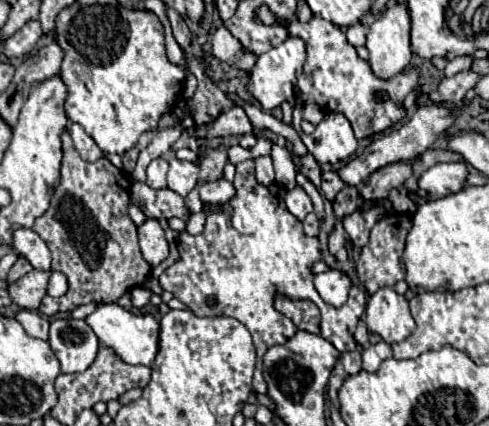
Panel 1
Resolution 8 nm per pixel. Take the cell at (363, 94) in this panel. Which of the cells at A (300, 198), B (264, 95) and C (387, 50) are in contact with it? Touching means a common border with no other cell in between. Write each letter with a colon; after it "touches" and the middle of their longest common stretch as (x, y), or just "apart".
A: apart
B: touches (302, 65)
C: touches (383, 78)

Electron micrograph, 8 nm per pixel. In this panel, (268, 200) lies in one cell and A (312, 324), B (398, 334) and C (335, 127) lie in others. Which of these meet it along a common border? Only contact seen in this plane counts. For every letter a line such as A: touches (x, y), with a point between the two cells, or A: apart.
A: touches (297, 299)
B: touches (365, 307)
C: apart

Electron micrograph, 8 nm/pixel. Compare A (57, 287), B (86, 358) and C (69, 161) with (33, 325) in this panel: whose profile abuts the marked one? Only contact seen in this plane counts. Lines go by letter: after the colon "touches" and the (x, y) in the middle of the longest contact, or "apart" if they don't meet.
A: apart
B: touches (48, 329)
C: touches (42, 315)

